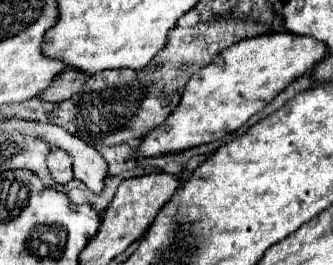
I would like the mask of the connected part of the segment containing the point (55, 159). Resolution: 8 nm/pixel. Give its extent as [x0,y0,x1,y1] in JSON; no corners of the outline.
[47,151,73,185]

